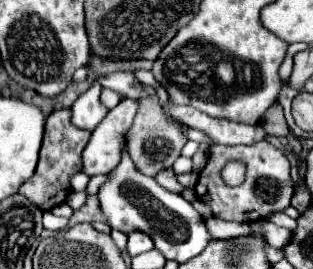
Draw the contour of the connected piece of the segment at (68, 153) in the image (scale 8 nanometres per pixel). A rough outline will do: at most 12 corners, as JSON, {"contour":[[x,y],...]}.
{"contour":[[70,109],[46,119],[36,173],[20,193],[42,211],[70,193],[88,131]]}

